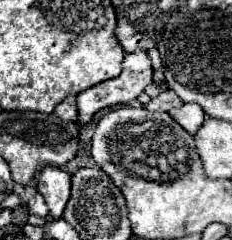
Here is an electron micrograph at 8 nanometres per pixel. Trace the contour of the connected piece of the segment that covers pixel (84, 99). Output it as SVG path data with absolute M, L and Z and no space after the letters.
M134 51L124 57L122 73L78 95L78 125L90 123L94 113L118 103L132 103L152 83L152 63L146 51Z

